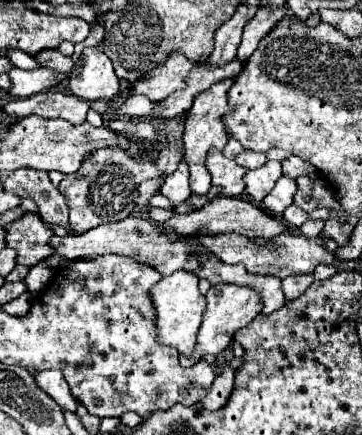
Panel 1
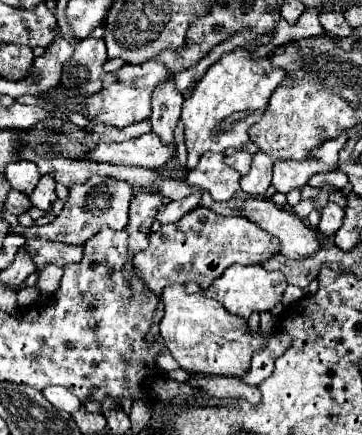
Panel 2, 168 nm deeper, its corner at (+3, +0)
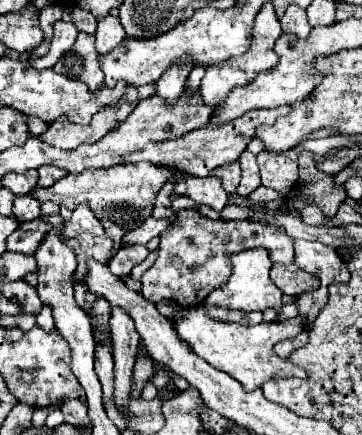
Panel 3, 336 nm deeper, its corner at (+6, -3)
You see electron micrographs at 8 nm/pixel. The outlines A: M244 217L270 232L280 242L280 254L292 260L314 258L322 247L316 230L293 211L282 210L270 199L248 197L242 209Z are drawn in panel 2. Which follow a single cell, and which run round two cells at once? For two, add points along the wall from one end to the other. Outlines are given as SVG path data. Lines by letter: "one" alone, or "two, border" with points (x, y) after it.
A: one

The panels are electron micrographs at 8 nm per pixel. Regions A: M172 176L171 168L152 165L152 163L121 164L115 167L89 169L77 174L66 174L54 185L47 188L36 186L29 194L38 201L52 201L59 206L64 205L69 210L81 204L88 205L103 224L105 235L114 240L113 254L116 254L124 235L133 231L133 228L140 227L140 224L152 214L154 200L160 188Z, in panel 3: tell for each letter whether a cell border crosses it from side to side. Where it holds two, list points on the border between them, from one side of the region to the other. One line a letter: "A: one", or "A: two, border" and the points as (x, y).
A: one

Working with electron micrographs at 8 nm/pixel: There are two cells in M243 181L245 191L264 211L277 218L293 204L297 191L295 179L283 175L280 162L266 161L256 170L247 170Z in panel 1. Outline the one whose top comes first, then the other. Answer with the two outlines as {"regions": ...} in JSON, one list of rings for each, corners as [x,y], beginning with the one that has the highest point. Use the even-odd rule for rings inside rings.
{"regions":[[[[266,161],[264,166],[256,170],[247,170],[244,174],[243,181],[245,191],[256,202],[262,203],[262,200],[274,188],[278,178],[282,177],[282,168],[280,162]]],[[[282,175],[282,177],[278,178],[274,188],[271,188],[270,192],[262,200],[261,207],[269,215],[280,218],[284,210],[287,210],[290,204],[293,204],[296,191],[297,185],[295,179]]]]}

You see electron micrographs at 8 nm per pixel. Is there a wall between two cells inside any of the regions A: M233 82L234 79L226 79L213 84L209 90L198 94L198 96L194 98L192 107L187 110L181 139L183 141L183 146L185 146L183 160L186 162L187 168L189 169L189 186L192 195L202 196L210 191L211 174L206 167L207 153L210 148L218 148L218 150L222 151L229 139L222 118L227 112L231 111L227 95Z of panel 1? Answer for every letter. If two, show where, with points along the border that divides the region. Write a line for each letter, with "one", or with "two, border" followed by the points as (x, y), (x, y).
A: one

